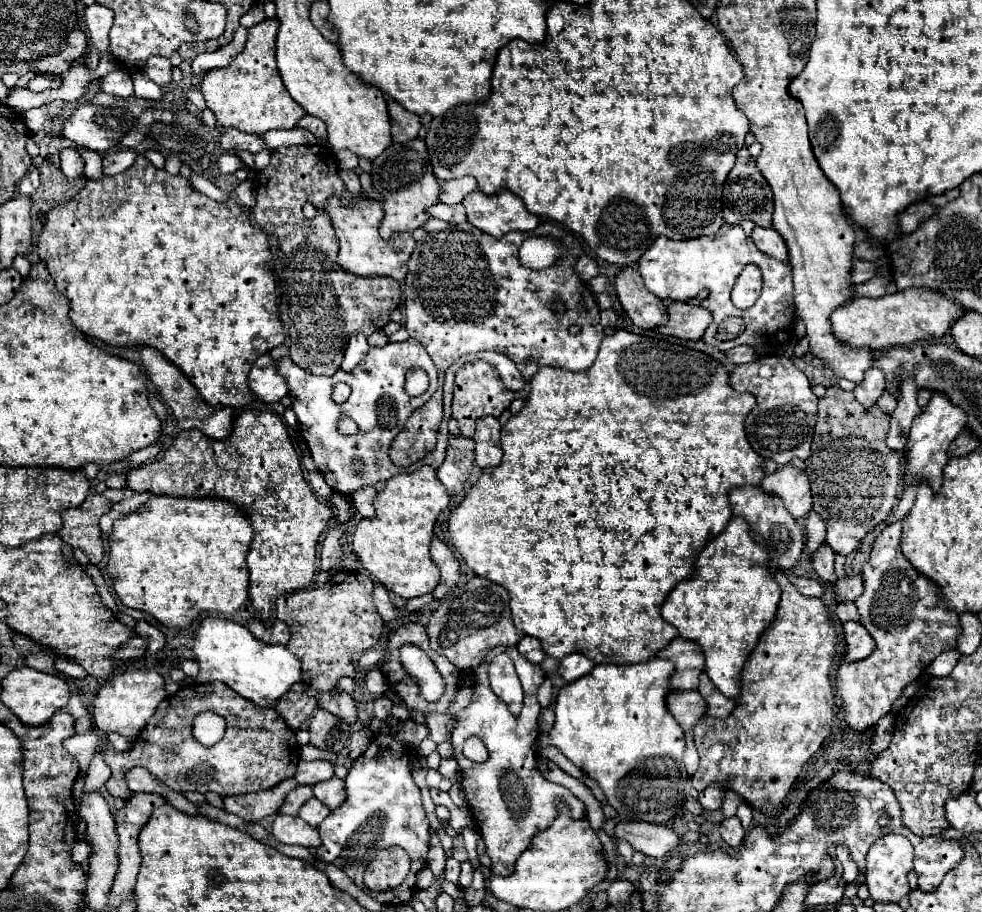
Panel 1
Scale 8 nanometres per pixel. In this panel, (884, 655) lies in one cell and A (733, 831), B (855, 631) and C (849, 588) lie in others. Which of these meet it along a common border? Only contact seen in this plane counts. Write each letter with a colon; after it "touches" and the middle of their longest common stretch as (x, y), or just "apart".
A: apart
B: touches (873, 642)
C: touches (863, 587)

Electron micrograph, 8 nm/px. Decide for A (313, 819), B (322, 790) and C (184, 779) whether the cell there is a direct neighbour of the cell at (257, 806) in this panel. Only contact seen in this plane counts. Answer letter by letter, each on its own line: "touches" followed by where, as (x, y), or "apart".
A: apart
B: apart
C: touches (260, 790)

